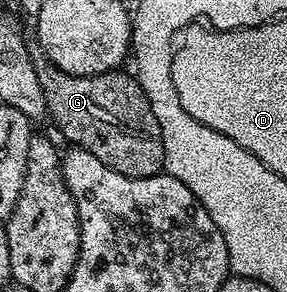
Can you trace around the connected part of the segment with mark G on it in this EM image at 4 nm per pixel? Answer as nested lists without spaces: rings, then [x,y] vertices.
[[[33,47],[30,53],[42,94],[45,95],[47,115],[56,123],[57,130],[69,140],[69,145],[94,154],[98,162],[110,166],[110,170],[118,170],[118,174],[126,174],[126,178],[150,178],[164,172],[164,139],[158,118],[154,118],[154,110],[150,110],[150,102],[146,102],[146,94],[142,94],[142,86],[135,75],[128,73],[127,76],[124,70],[117,70],[97,76],[75,76],[54,66],[43,48]]]

